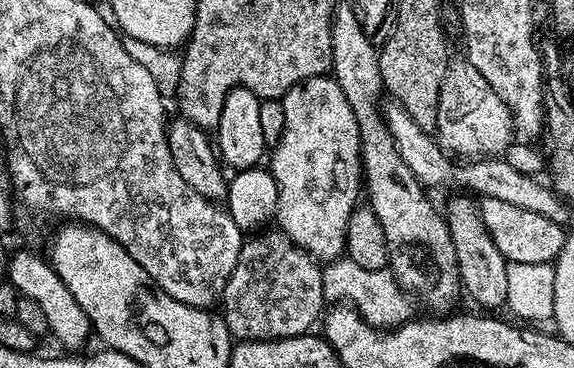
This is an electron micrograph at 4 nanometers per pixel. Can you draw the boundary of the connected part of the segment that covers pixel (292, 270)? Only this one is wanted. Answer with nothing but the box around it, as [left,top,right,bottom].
[219,232,326,342]

